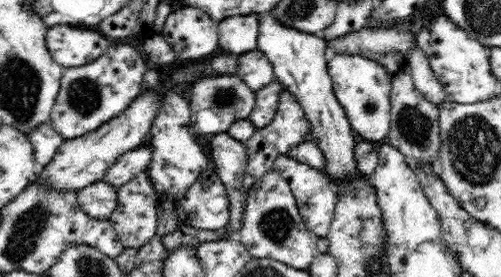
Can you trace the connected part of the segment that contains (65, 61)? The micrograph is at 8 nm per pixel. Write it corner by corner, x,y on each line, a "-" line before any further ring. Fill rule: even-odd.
69,24
48,28
45,39
53,61
64,68
87,65
110,48
109,41
99,31

